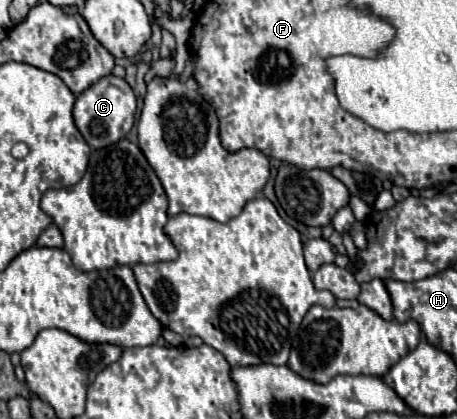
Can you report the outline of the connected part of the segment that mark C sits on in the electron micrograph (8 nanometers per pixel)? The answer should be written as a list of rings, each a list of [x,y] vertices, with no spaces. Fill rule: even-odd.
[[[105,76],[99,82],[95,82],[89,90],[77,96],[75,108],[73,108],[73,118],[75,126],[83,134],[85,142],[93,148],[107,148],[111,144],[117,144],[119,140],[127,138],[129,130],[135,124],[135,110],[137,110],[137,100],[131,90],[131,86],[117,76]]]

